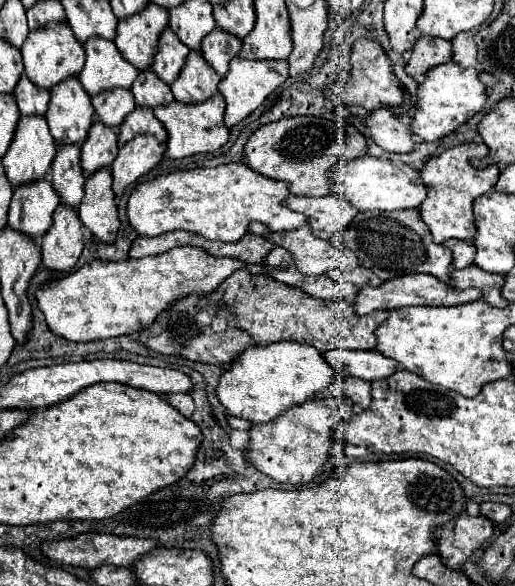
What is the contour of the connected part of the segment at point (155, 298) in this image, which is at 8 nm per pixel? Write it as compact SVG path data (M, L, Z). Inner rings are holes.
M175 247L167 253L145 257L145 259L125 259L125 261L89 261L83 267L79 267L75 273L61 277L59 281L53 281L45 285L45 289L37 291L39 307L47 319L49 329L55 335L61 335L69 341L99 341L99 339L111 339L119 335L133 335L149 325L153 325L155 317L159 313L167 311L175 301L187 297L187 295L211 295L215 289L231 277L235 271L247 269L251 275L269 275L267 265L245 265L239 259L223 257L217 259L203 249L197 247Z

